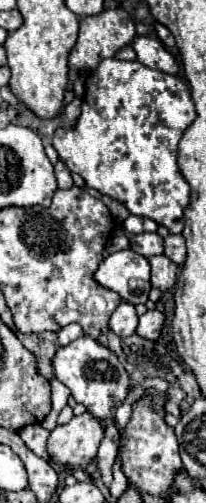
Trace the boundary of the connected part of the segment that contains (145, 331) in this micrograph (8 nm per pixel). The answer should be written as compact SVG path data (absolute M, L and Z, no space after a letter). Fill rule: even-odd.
M148 309L144 315L140 315L140 325L138 325L136 333L144 339L156 341L160 337L162 323L164 323L164 313L158 309Z

